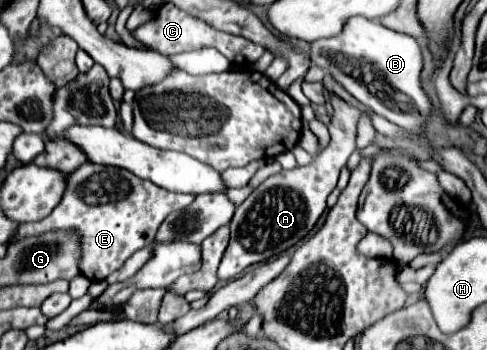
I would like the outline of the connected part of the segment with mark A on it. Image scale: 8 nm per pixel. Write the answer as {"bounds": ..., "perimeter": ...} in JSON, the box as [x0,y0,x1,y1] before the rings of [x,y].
{"bounds":[219,96,359,282],"perimeter":[[[331,96],[333,104],[333,116],[329,124],[331,142],[329,146],[319,152],[311,164],[297,166],[293,170],[283,170],[271,178],[267,178],[261,186],[257,186],[251,196],[237,206],[237,212],[229,224],[231,228],[231,240],[223,254],[223,260],[219,264],[219,280],[229,282],[235,280],[245,268],[257,262],[265,262],[267,258],[273,258],[287,248],[295,246],[301,238],[305,238],[319,216],[327,208],[327,196],[337,186],[337,178],[341,168],[347,164],[347,158],[355,150],[355,136],[357,136],[357,120],[359,112],[351,108],[347,102],[343,102],[337,96]]]}

